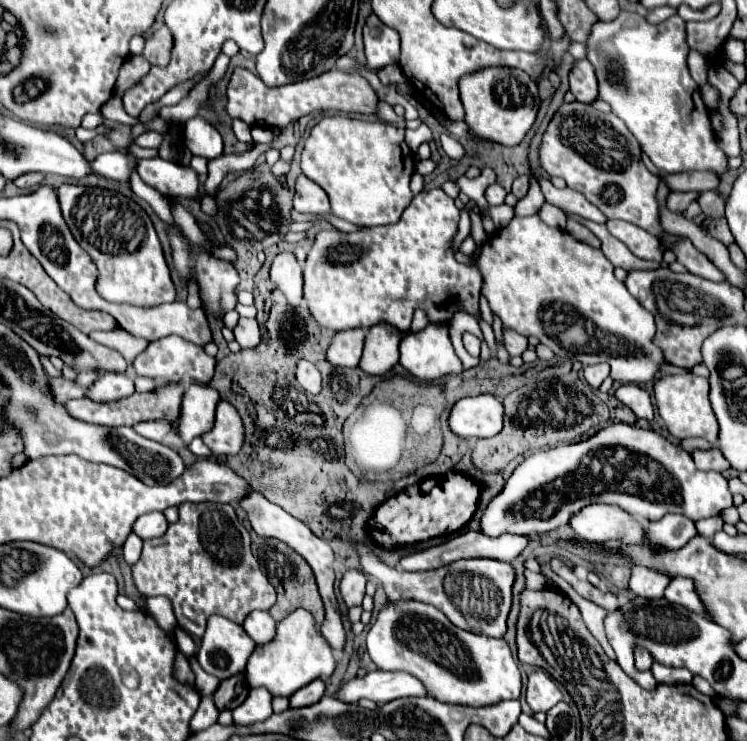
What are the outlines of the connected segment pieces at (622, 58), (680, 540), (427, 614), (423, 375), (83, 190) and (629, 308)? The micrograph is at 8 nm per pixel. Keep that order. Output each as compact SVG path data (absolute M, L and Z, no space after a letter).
M620 12L612 22L596 22L588 40L588 60L596 68L600 100L612 106L612 112L636 136L654 166L668 168L668 174L714 170L724 176L728 156L716 144L710 112L688 72L688 50L686 22L680 16L652 26L644 16Z
M666 514L662 519L651 522L646 534L654 550L678 550L696 536L696 528L694 522L688 522L688 518L681 514Z
M396 602L386 604L384 610L378 614L376 622L370 626L368 636L368 654L372 662L380 670L402 670L408 672L424 684L430 698L446 704L462 704L462 706L492 706L502 700L518 700L522 690L522 678L520 670L510 654L510 648L504 638L490 638L474 632L466 632L458 626L454 626L440 610L436 610L430 604L422 602Z
M428 324L420 332L408 332L400 344L400 364L420 380L438 380L446 374L460 374L462 362L456 356L446 324Z
M62 184L58 188L58 200L76 242L92 256L100 270L96 290L102 298L144 308L176 300L178 290L170 278L154 224L132 198L106 188Z
M514 216L506 228L498 230L496 236L482 244L478 268L484 278L482 294L488 298L492 312L500 316L502 324L522 336L536 336L556 356L576 358L582 366L608 362L612 368L610 378L634 384L654 380L654 374L658 374L660 366L666 362L662 348L654 344L654 316L640 306L640 302L626 290L624 282L614 278L612 262L602 250L574 240L566 230L550 228L540 216Z

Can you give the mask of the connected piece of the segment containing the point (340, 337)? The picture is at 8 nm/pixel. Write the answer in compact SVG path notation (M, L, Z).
M362 328L336 332L334 340L328 348L328 360L340 368L358 366L362 348L364 348L364 338L366 338L366 330L362 330Z

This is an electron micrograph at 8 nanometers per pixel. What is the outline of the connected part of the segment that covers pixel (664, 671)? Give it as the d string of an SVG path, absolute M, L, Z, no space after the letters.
M660 662L652 664L652 674L654 674L656 682L660 682L660 684L690 684L692 682L692 674L688 670L670 668Z

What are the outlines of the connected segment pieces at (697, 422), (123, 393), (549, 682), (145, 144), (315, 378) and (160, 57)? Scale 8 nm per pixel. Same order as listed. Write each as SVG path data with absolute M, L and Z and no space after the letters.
M694 374L666 376L654 382L654 392L656 392L656 404L664 420L664 426L674 438L678 440L704 438L708 442L716 442L718 426L716 426L716 416L712 414L712 408L710 408L710 400L708 400L710 384L706 378L700 378Z
M104 372L90 388L88 398L96 398L96 402L112 402L114 398L126 398L134 394L134 378L126 372Z
M538 670L528 676L526 702L534 712L548 712L558 702L562 702L562 690L548 672Z
M146 132L146 134L136 138L136 144L142 146L142 148L158 148L160 142L162 142L162 138L160 138L158 132Z
M300 360L298 368L296 368L296 378L298 378L298 384L308 394L320 394L320 390L322 390L322 378L320 378L320 372L316 370L316 366L312 362Z
M164 26L164 28L160 28L158 32L154 32L152 36L146 38L146 48L144 48L142 56L148 58L150 64L162 68L162 66L168 66L168 62L170 62L172 46L174 46L172 34L170 34L170 30Z

